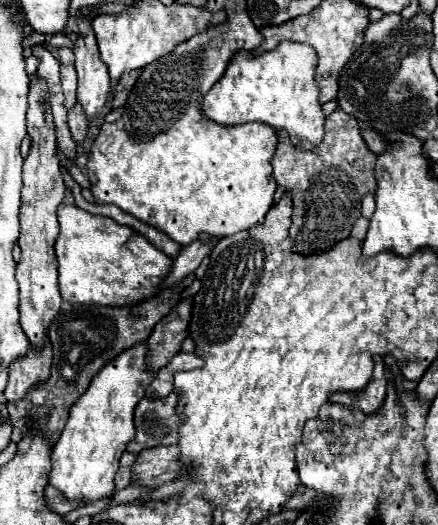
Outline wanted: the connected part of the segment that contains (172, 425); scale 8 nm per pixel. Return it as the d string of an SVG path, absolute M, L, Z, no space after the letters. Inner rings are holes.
M172 392L166 398L150 400L142 398L136 406L134 412L134 422L136 422L136 436L134 440L128 442L128 452L138 454L146 448L154 446L170 446L176 444L178 440L178 414L176 414L176 404L178 404L178 394Z

